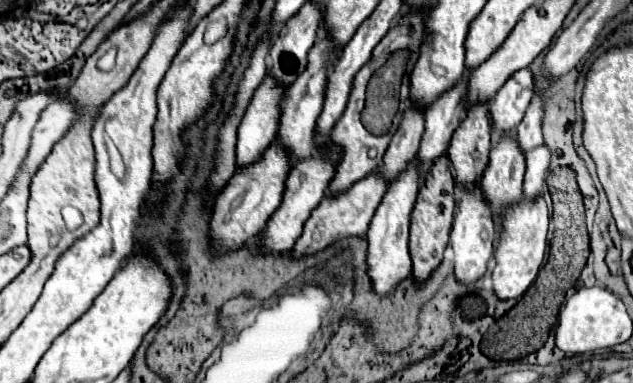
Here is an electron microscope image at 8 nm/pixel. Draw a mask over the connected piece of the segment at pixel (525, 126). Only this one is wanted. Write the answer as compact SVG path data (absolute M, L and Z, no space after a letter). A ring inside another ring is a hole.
M535 95L525 113L525 119L521 121L521 125L517 129L517 143L523 151L523 155L529 153L533 147L543 145L541 121L543 121L543 103L541 103L541 97Z

